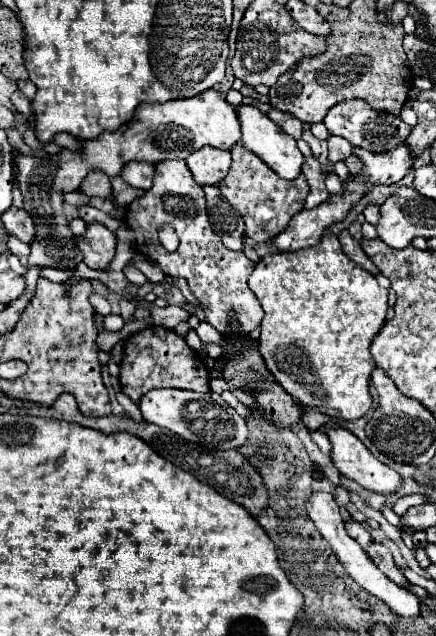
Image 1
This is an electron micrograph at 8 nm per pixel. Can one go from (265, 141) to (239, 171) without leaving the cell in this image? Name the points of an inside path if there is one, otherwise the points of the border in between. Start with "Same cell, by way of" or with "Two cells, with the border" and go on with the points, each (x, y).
Two cells, with the border (241, 144), (254, 152), (256, 156), (259, 156), (284, 180), (295, 180), (302, 173)

